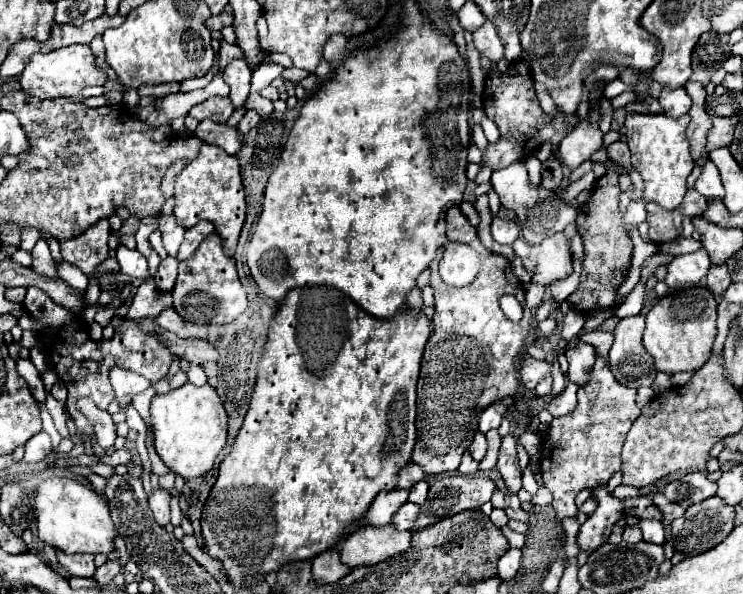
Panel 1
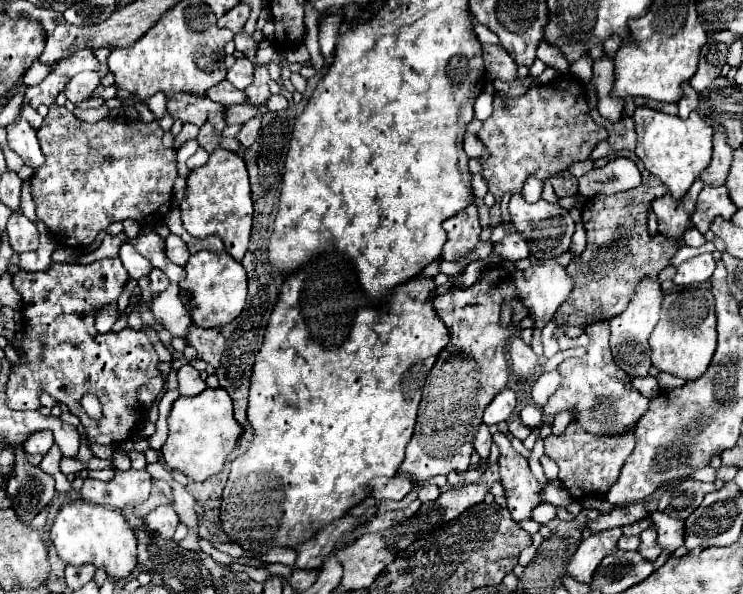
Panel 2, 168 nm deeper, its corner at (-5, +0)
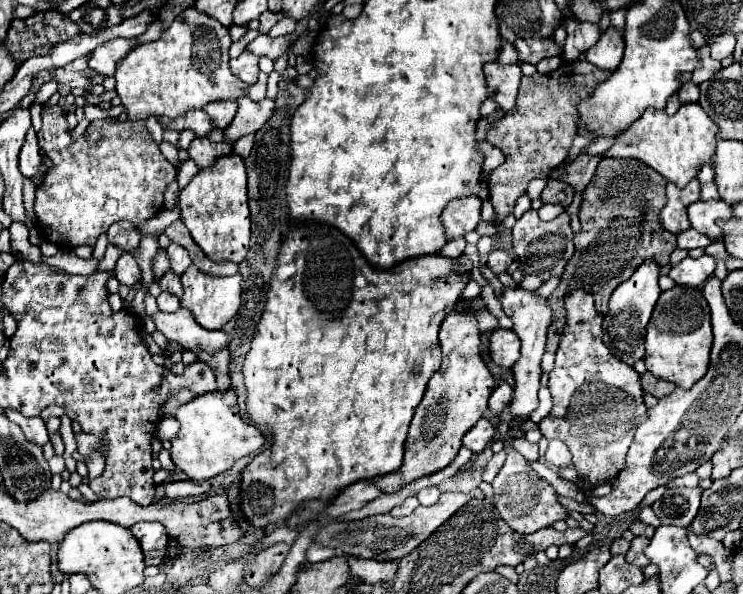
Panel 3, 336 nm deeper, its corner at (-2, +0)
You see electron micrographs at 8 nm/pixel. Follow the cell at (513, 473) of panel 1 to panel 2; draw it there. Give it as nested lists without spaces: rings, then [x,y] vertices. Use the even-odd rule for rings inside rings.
[[[494,433],[494,443],[500,449],[500,483],[504,485],[508,511],[514,521],[532,517],[532,511],[542,503],[542,487],[532,475],[528,461],[514,451],[504,433]]]

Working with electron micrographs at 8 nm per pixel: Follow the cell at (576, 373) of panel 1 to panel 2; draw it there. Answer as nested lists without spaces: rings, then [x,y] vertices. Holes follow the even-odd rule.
[[[588,325],[584,333],[590,337],[590,343],[586,345],[586,355],[564,359],[556,369],[562,375],[562,383],[556,389],[556,393],[550,397],[550,401],[542,407],[544,415],[558,415],[562,411],[572,411],[574,421],[578,421],[586,433],[592,435],[614,435],[624,433],[626,429],[634,427],[638,419],[648,409],[648,397],[640,395],[632,387],[632,379],[628,373],[618,369],[618,365],[612,359],[610,347],[608,347],[608,325]]]

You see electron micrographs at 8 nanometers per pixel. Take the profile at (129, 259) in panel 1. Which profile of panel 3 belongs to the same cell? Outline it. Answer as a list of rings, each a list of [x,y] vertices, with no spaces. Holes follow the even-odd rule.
[[[123,253],[119,257],[117,267],[115,267],[115,277],[119,283],[123,283],[127,287],[133,287],[137,281],[141,281],[141,269],[129,253]]]

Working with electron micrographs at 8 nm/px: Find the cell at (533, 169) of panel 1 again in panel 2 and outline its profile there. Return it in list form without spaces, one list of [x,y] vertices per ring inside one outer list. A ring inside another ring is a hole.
[[[530,177],[524,185],[524,191],[522,191],[522,197],[526,203],[536,203],[540,199],[540,193],[542,193],[542,181],[538,181],[536,177]]]

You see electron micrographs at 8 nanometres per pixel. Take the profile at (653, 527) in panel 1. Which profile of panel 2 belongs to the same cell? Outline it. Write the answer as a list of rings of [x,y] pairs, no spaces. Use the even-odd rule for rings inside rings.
[[[648,527],[640,533],[640,547],[638,551],[642,553],[642,557],[646,557],[648,561],[656,561],[658,555],[662,553],[662,549],[656,545],[656,529]]]

